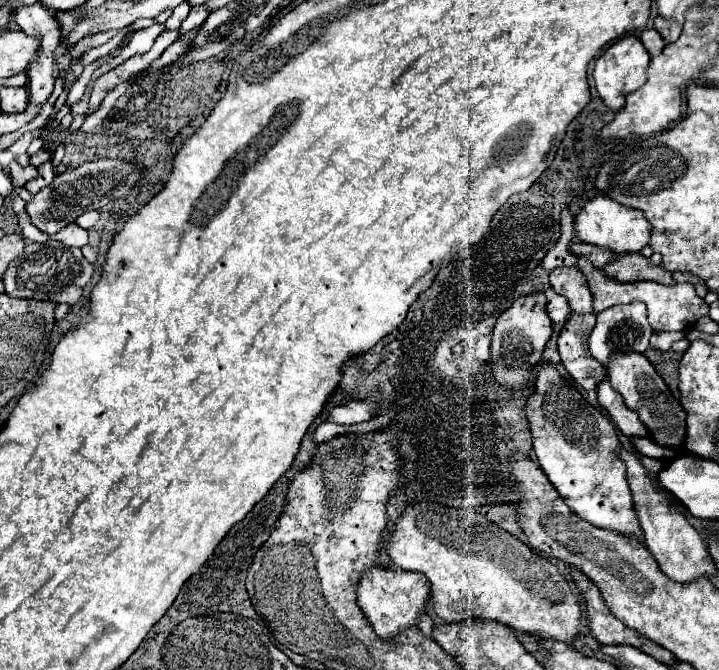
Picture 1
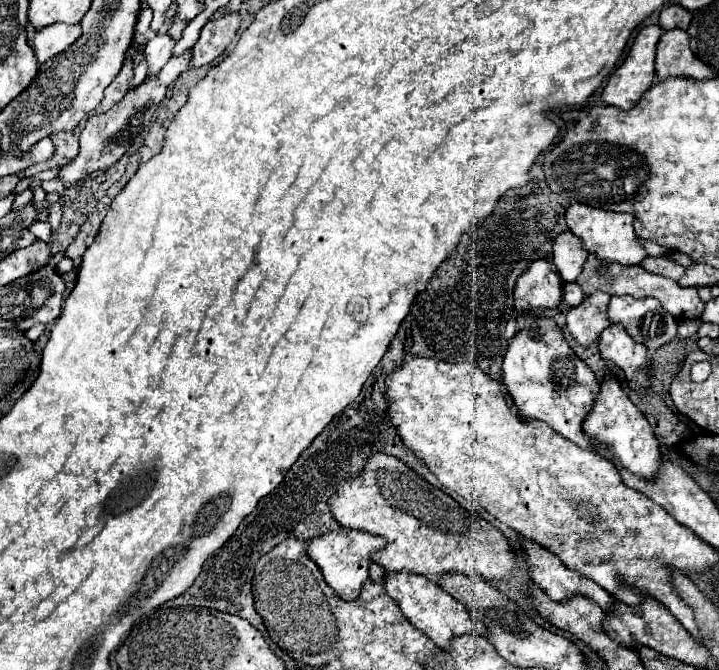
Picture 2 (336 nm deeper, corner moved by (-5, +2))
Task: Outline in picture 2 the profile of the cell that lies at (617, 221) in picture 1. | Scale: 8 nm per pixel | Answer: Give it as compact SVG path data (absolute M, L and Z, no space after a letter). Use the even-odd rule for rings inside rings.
M571 204L565 212L569 230L583 240L583 248L587 252L593 252L599 260L607 262L619 262L619 264L639 264L647 254L645 250L637 244L637 234L633 232L633 214L619 214L619 212L609 212L601 210L595 206L587 204Z

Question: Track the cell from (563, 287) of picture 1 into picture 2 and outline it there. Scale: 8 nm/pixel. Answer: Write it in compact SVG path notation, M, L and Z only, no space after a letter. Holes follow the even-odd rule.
M563 232L555 238L553 264L557 266L557 272L565 282L577 280L585 260L587 260L587 252L583 250L583 244L573 232Z

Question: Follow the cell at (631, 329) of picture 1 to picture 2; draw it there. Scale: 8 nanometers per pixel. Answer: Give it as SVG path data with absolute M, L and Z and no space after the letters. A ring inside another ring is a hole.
M613 296L609 302L609 320L615 324L623 324L627 334L647 348L659 348L661 344L673 340L677 334L677 320L667 310L663 310L655 298L637 300L633 296Z

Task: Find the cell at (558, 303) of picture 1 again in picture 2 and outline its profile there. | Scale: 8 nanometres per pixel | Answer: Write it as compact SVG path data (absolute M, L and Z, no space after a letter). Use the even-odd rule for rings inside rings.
M577 282L565 284L565 288L563 288L563 302L567 306L579 306L583 302L583 298L585 298L585 294L583 294L583 290L581 290L581 286Z

